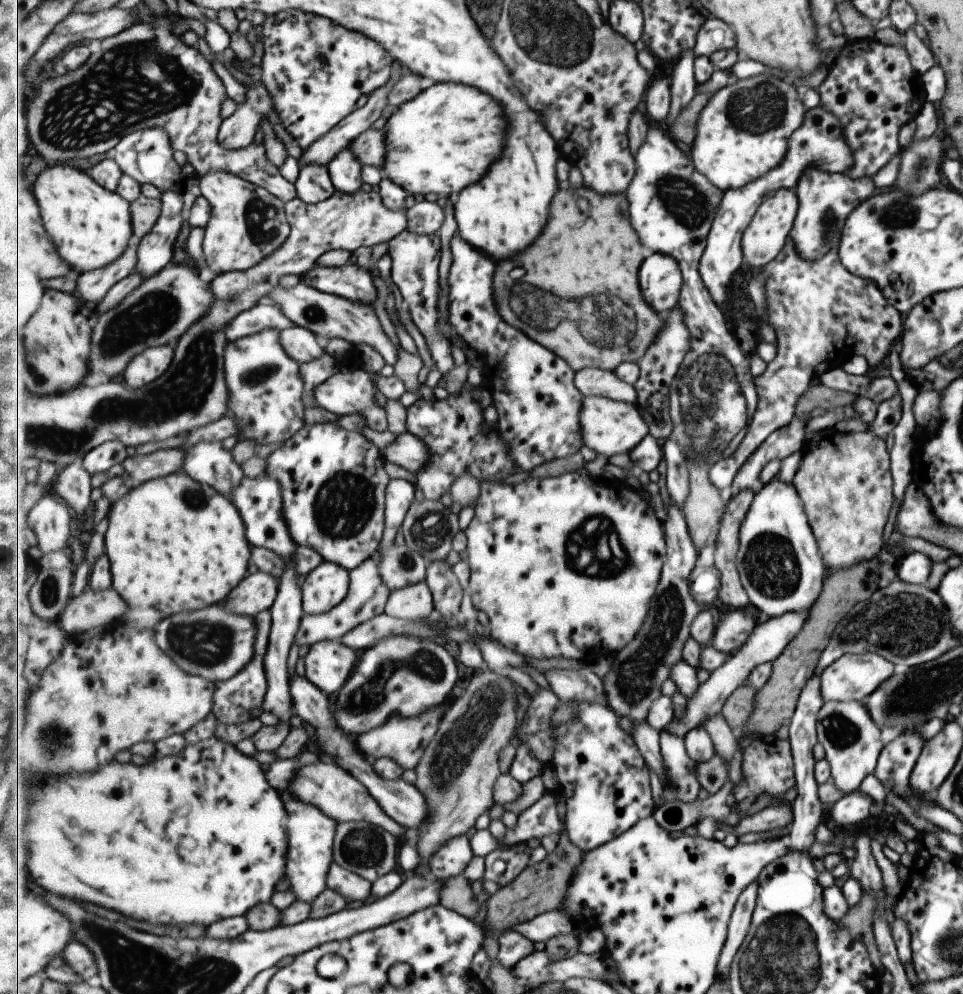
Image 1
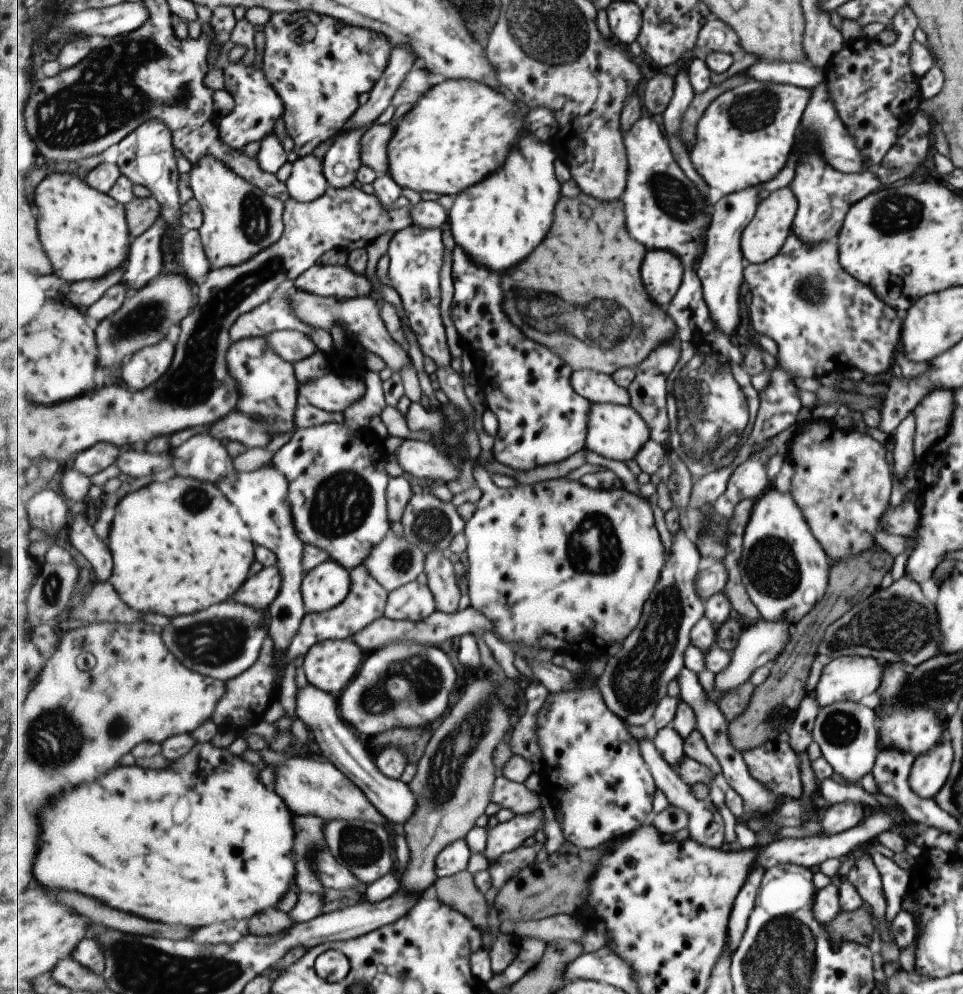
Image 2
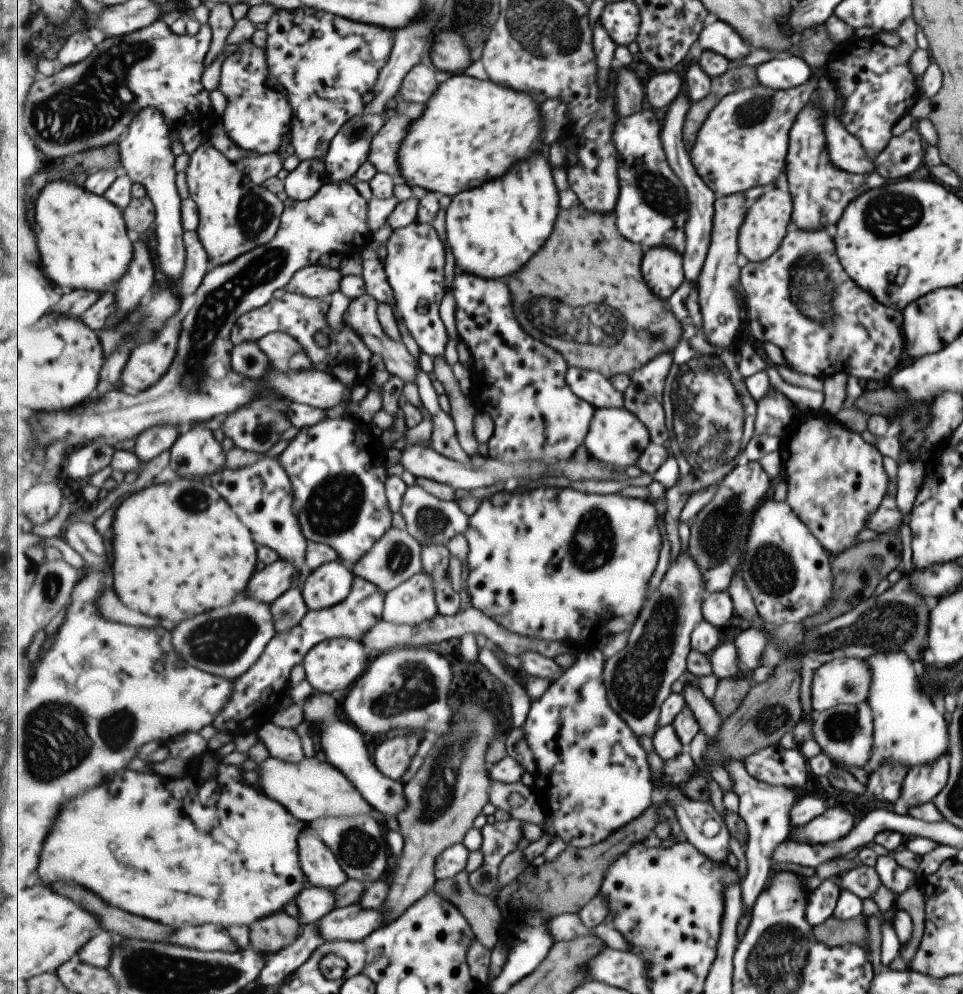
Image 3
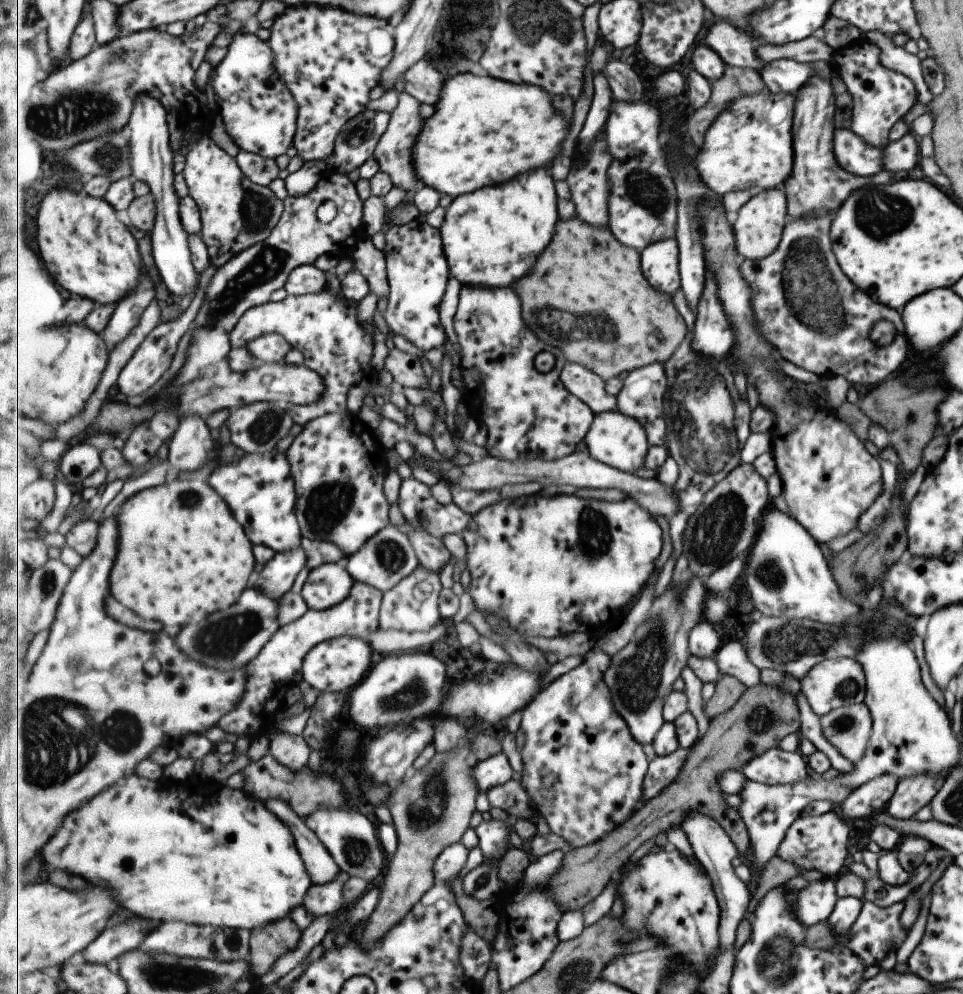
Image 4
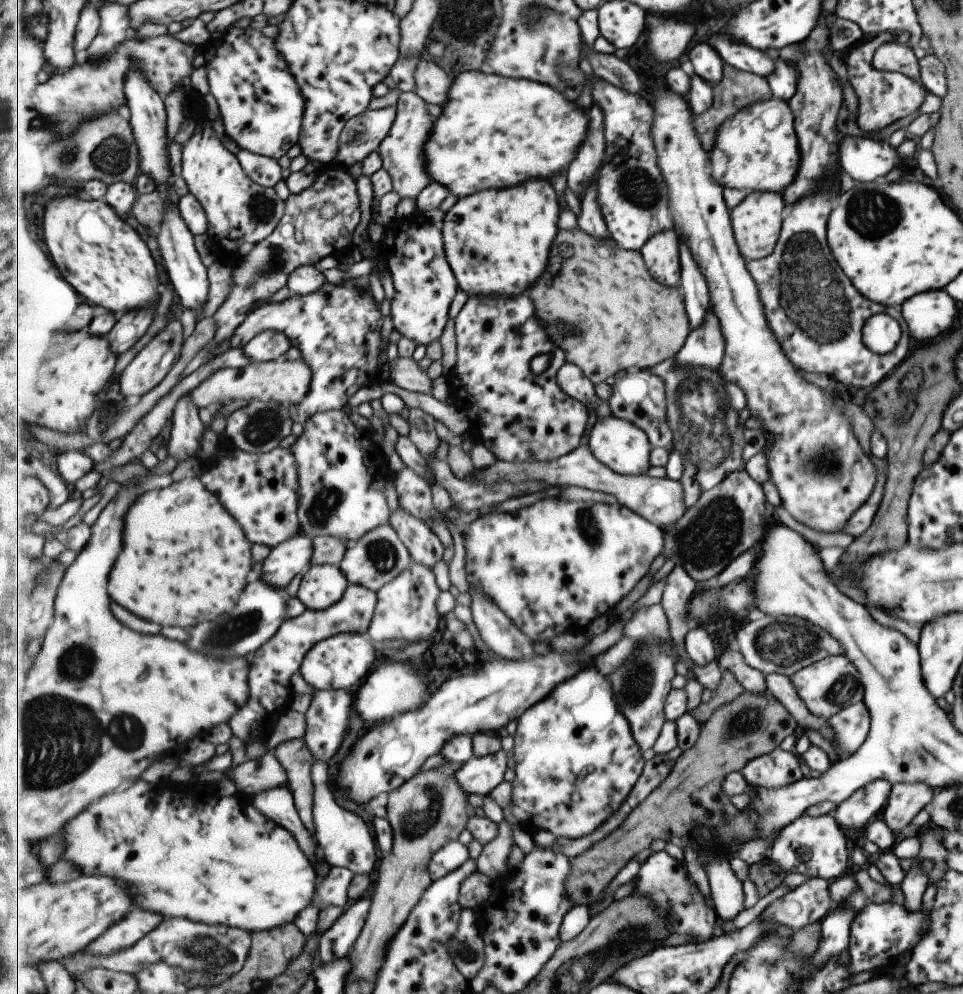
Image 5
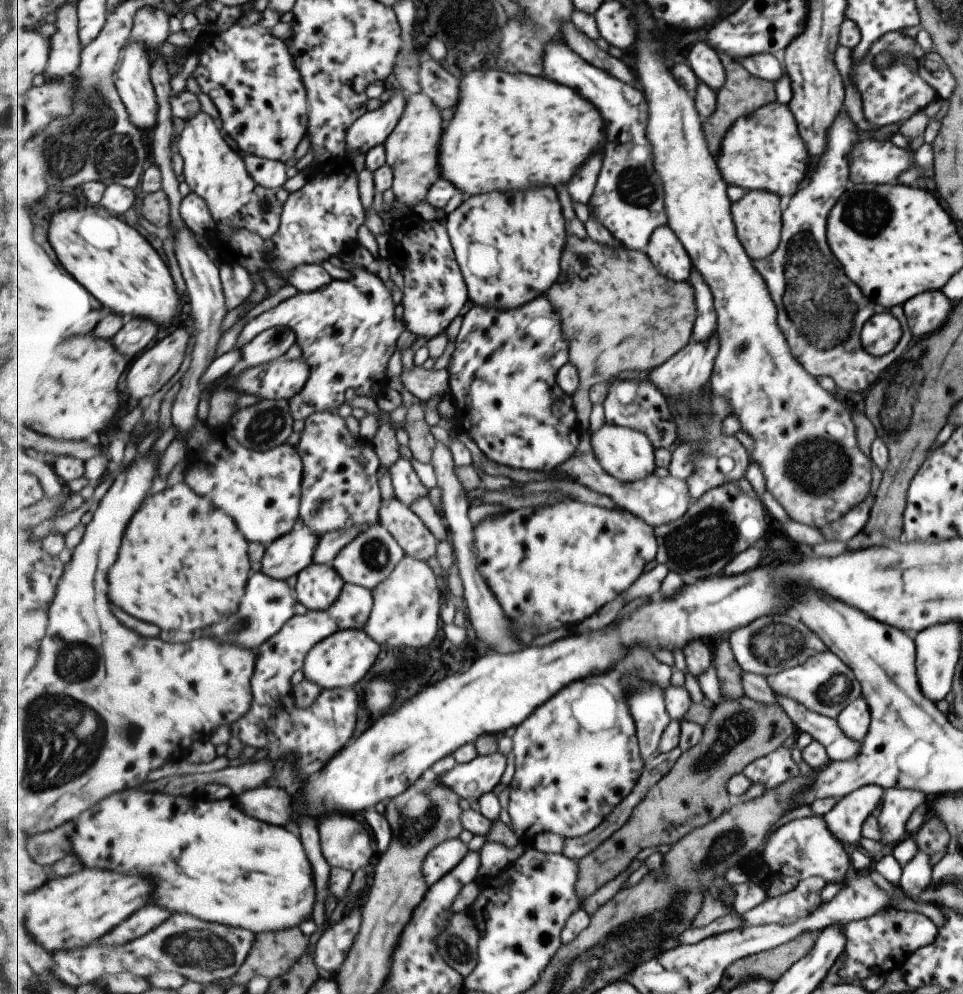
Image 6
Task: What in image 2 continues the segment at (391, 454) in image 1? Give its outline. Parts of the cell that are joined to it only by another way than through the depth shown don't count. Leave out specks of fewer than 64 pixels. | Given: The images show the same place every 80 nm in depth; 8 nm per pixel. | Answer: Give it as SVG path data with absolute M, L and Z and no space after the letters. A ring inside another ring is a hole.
M404 439L395 450L399 464L417 478L429 478L435 484L448 484L459 478L458 467L446 454L443 454L429 439Z

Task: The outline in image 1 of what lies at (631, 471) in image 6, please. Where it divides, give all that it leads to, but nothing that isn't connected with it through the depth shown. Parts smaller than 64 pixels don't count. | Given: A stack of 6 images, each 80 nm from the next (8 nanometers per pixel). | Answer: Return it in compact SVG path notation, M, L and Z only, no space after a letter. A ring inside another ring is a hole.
M586 396L582 400L580 419L584 444L597 454L601 453L608 457L617 453L628 453L650 434L650 425L643 418L637 404L627 404L607 397Z

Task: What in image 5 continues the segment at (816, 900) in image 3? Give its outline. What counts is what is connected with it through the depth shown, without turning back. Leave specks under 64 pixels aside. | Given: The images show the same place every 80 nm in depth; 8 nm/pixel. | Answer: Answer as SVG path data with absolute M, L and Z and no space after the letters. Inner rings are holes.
M819 877L808 880L775 900L758 917L761 923L769 919L795 932L808 924L820 921L833 906L829 898L829 883Z

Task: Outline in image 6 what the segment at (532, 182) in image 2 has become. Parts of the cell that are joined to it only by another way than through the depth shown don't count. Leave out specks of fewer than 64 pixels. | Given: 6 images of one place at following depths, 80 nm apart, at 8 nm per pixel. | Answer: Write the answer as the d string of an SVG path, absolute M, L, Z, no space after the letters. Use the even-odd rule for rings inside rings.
M537 188L535 192L491 192L471 195L445 217L445 226L457 262L469 287L470 300L477 305L511 311L545 294L561 272L561 252L567 240L563 208L555 188Z

